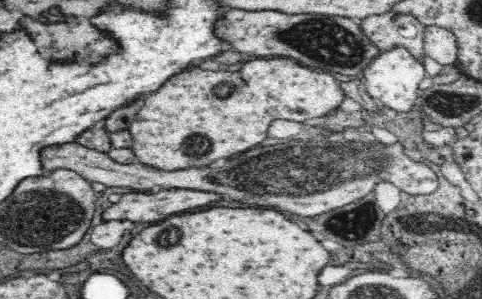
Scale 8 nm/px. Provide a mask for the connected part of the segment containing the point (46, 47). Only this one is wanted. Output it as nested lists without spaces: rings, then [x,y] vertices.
[[[24,16],[20,20],[20,26],[32,36],[32,40],[36,42],[38,50],[44,54],[44,56],[50,56],[52,60],[70,60],[74,58],[74,54],[82,54],[86,58],[100,58],[100,56],[106,56],[106,54],[112,54],[116,50],[116,44],[112,40],[108,40],[102,32],[98,32],[90,20],[86,18],[78,18],[78,24],[76,26],[70,26],[70,24],[42,24],[40,20],[36,18],[28,18]]]

